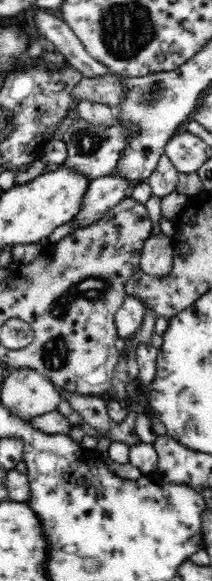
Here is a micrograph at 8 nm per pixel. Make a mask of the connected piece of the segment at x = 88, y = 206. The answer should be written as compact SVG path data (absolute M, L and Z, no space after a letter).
M108 175L92 179L82 198L80 212L72 218L74 228L88 226L100 220L118 202L130 197L134 183L122 175Z

